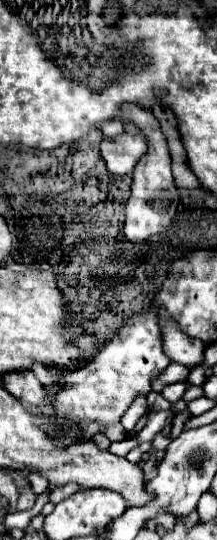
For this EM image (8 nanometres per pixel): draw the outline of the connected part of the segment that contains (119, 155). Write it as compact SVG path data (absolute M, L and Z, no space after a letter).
M123 133L115 139L101 141L101 155L107 163L107 169L115 175L133 173L145 153L147 137L143 137L143 133Z

